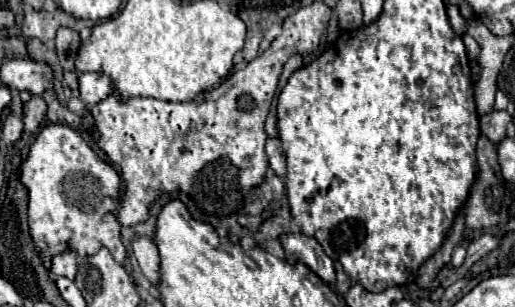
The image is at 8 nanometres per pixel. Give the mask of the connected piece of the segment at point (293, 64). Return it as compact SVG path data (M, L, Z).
M292 55L290 59L288 59L288 63L284 65L284 71L282 71L282 75L280 75L280 85L286 85L286 81L288 81L288 77L294 73L294 71L298 71L302 65L302 59L298 57L298 55Z

